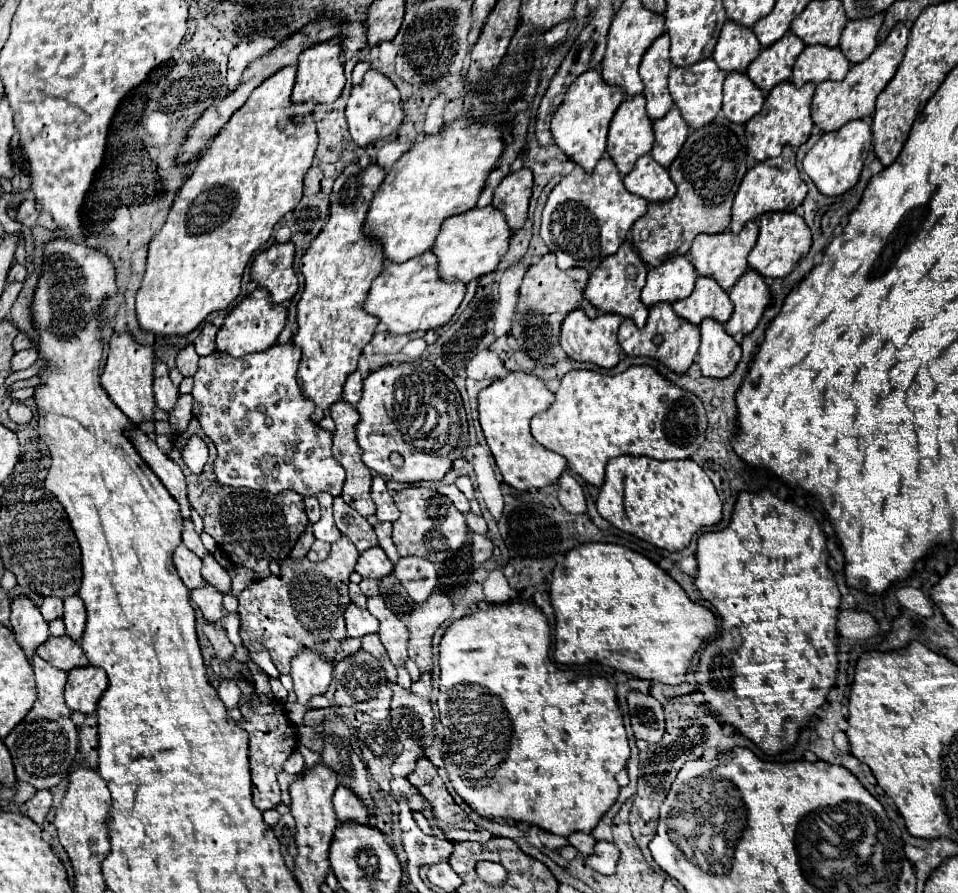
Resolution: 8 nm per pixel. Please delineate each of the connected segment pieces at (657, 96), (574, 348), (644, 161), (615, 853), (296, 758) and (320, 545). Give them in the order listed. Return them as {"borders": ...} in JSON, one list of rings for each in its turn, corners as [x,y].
{"borders":[[[[663,34],[655,44],[651,44],[639,66],[639,74],[645,84],[643,96],[647,98],[647,114],[651,120],[663,118],[673,108],[673,100],[667,90],[669,70],[669,36]]],[[[573,310],[563,320],[561,328],[561,348],[565,354],[577,362],[591,362],[599,368],[615,368],[619,362],[621,346],[617,342],[617,330],[621,326],[623,318],[617,314],[601,314],[595,320],[589,320],[583,310]]],[[[649,154],[639,158],[633,172],[625,176],[625,188],[647,202],[665,202],[675,196],[675,184],[669,172]]],[[[597,842],[595,844],[595,852],[593,856],[585,858],[585,864],[601,874],[613,874],[615,872],[615,866],[617,866],[617,860],[619,860],[619,848],[613,844],[613,842]]],[[[292,754],[291,762],[287,761],[283,765],[283,770],[289,774],[299,774],[304,768],[304,758],[301,754]]],[[[315,540],[313,546],[311,546],[311,550],[307,552],[307,558],[313,560],[313,562],[317,562],[317,560],[325,560],[325,558],[329,556],[329,552],[331,552],[331,544]]]]}

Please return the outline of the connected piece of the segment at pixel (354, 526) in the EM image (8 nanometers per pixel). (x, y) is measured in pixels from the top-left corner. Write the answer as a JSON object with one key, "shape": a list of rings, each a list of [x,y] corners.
{"shape":[[[341,496],[335,498],[333,502],[333,514],[341,534],[345,534],[357,546],[359,552],[365,552],[377,546],[377,536],[373,532],[373,526],[361,514],[357,514],[351,506],[347,506],[345,500],[341,500]]]}

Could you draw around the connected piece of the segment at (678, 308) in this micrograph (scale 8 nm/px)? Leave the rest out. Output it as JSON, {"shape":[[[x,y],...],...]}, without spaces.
{"shape":[[[699,276],[693,294],[685,300],[675,302],[673,310],[677,316],[685,318],[695,326],[699,326],[705,318],[713,318],[725,324],[733,314],[733,304],[727,292],[713,278]]]}

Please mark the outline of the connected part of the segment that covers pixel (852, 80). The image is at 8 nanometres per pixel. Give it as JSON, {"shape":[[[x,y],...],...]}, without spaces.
{"shape":[[[897,22],[895,28],[889,32],[887,40],[881,42],[875,52],[861,64],[851,66],[849,74],[841,82],[821,82],[815,88],[813,104],[811,104],[811,118],[823,132],[835,132],[851,120],[863,120],[875,112],[875,100],[881,90],[893,78],[897,66],[905,56],[905,46],[909,38],[909,28],[903,22]]]}

